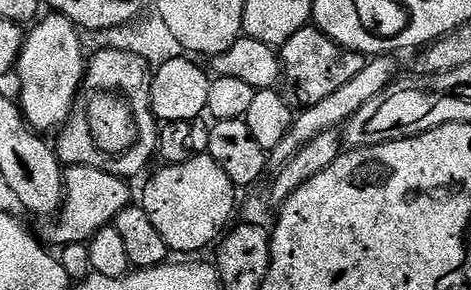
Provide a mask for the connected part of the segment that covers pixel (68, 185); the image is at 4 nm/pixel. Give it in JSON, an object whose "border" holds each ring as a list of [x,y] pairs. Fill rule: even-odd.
{"border":[[[70,165],[64,171],[64,207],[48,229],[49,246],[83,245],[102,227],[113,224],[116,217],[133,200],[128,185],[119,172],[98,171],[98,167]]]}

